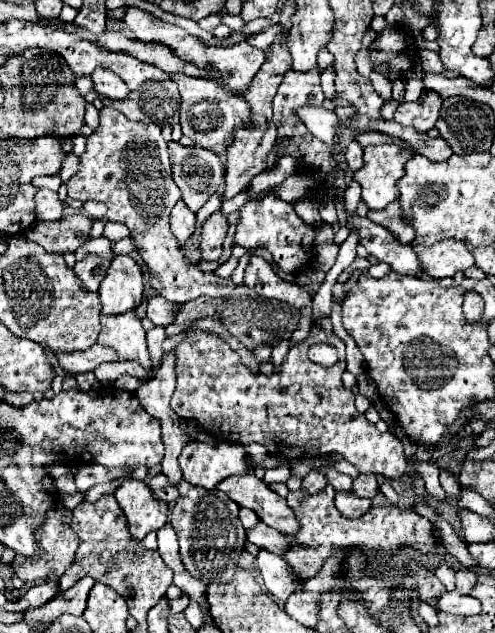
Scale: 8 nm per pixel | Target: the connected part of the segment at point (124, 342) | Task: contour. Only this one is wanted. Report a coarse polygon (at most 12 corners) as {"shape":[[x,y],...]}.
{"shape":[[133,311],[101,313],[97,343],[113,347],[119,361],[153,367],[145,329]]}

